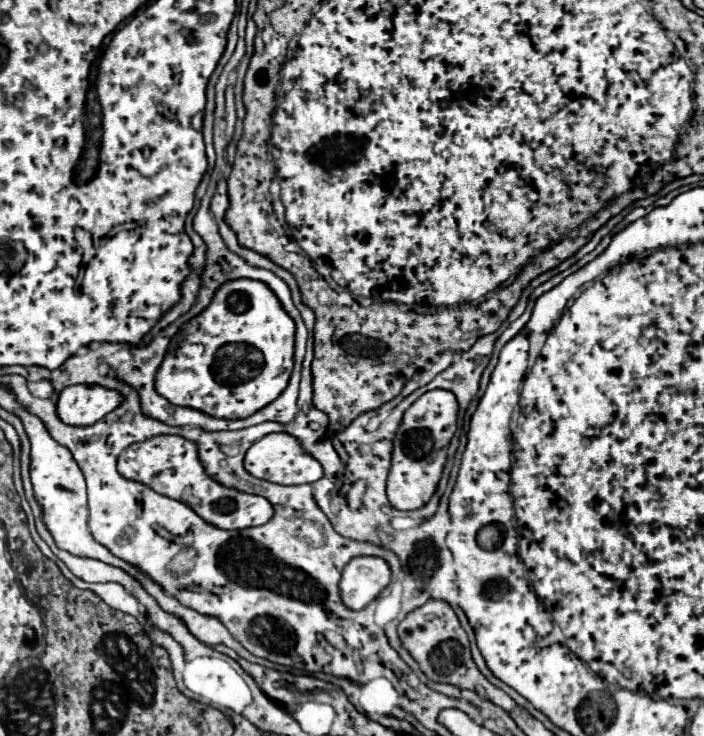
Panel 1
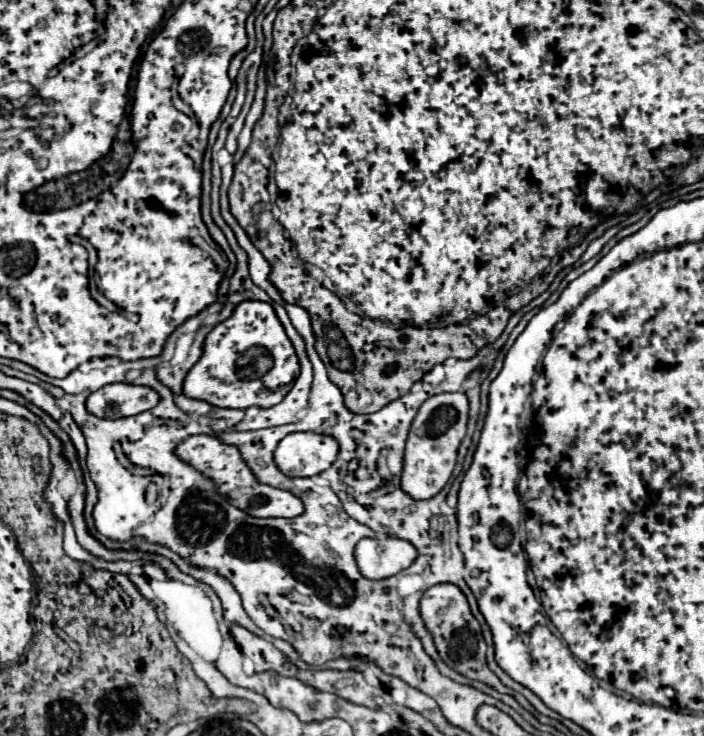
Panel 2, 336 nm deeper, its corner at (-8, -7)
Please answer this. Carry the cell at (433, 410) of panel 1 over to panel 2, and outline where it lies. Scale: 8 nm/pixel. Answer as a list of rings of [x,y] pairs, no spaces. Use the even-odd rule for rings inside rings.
[[[463,392],[435,394],[419,408],[407,438],[401,488],[413,500],[429,500],[447,484],[457,462],[457,448],[467,430],[469,402]]]

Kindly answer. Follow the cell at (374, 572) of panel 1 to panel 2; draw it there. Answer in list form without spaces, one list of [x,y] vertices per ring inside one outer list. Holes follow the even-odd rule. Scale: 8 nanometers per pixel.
[[[363,538],[355,548],[359,572],[369,580],[395,576],[409,568],[415,558],[415,546],[399,538]]]

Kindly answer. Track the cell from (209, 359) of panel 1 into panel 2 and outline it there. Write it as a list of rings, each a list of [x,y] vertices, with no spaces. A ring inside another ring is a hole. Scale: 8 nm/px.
[[[241,302],[203,342],[199,362],[187,372],[183,394],[219,408],[271,408],[279,404],[299,376],[299,360],[275,310],[267,302]]]

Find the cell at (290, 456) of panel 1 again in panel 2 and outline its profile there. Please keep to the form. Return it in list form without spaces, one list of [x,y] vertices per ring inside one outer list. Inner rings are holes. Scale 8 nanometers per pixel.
[[[315,432],[287,434],[275,448],[275,464],[285,476],[309,478],[327,470],[339,452],[339,444],[331,436]]]

